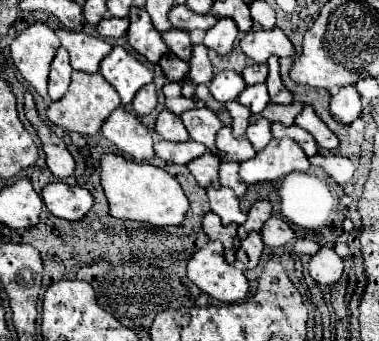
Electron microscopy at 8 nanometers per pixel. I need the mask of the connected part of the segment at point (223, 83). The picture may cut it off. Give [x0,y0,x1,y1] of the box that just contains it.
[208,70,246,102]

